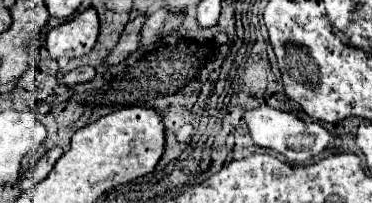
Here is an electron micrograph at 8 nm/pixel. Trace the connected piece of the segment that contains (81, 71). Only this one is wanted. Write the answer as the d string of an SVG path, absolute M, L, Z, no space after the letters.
M79 66L79 68L71 70L71 72L67 72L63 76L63 82L65 84L77 84L77 82L89 82L93 78L95 78L95 68L91 68L91 66Z

